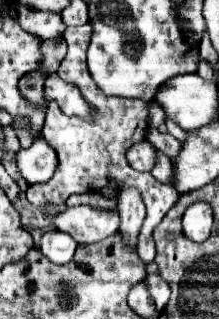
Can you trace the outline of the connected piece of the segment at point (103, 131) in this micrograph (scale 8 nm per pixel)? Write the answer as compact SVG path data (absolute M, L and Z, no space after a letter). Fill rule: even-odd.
M90 22L76 26L76 28L66 28L64 38L68 42L68 54L60 62L58 76L66 82L78 84L84 98L94 108L98 108L98 118L88 122L88 120L82 120L76 116L66 116L66 114L62 114L62 110L58 108L56 102L50 102L48 112L46 112L46 124L42 128L42 136L56 150L58 168L48 182L30 186L26 190L26 196L34 208L48 212L48 208L64 206L64 202L68 200L70 194L82 194L86 190L102 190L104 186L116 186L116 188L110 188L116 192L126 190L126 188L138 188L142 194L142 200L146 204L146 220L144 220L136 250L144 262L152 262L156 256L152 230L162 220L162 216L168 212L172 202L176 202L176 190L172 186L160 184L152 174L136 172L126 162L126 150L132 146L132 142L138 142L146 134L150 102L134 100L134 98L118 98L118 96L110 98L98 90L98 86L94 84L94 80L86 68L86 50L88 50L90 36L92 36Z

